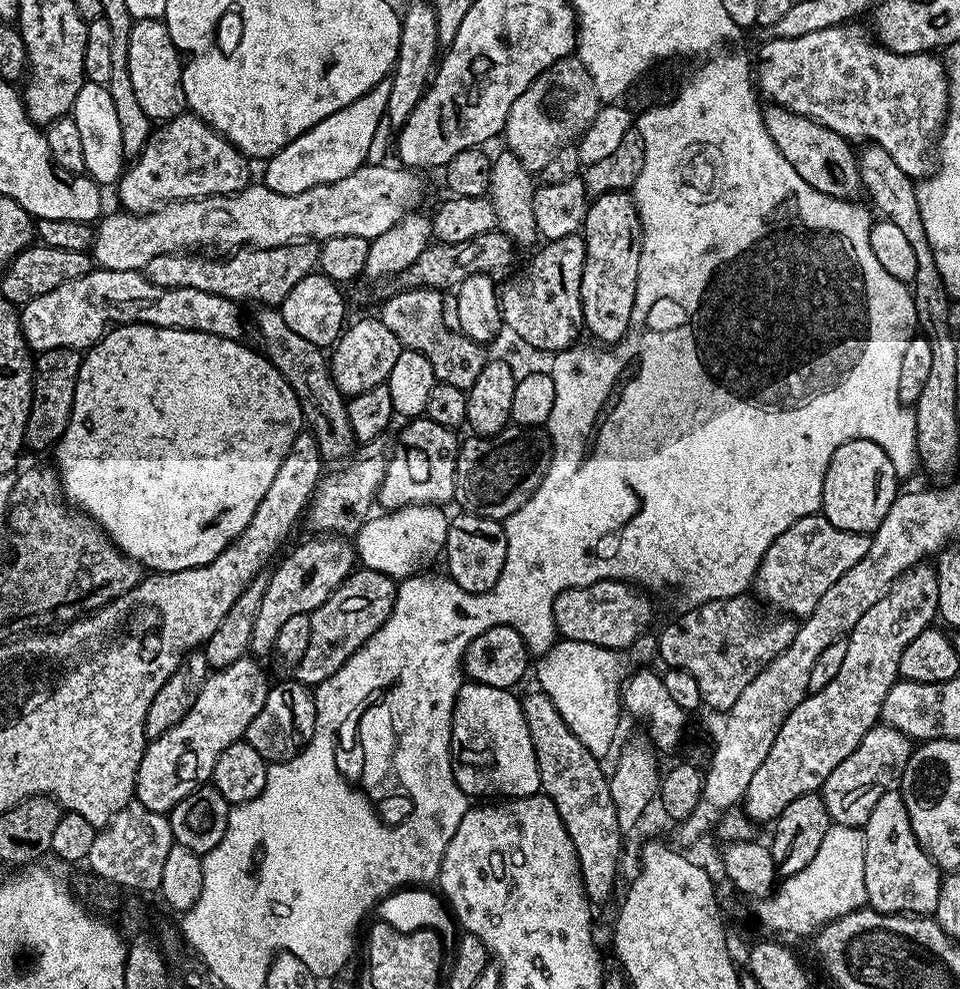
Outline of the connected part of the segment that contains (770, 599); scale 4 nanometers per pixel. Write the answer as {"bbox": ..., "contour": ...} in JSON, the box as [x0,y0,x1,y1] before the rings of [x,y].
{"bbox":[755,514,869,618],"contour":[[[822,514],[802,518],[798,522],[794,522],[794,526],[790,526],[790,530],[778,534],[778,538],[774,538],[770,550],[766,550],[756,571],[755,595],[761,601],[764,599],[766,603],[773,604],[776,607],[773,609],[779,610],[781,613],[793,618],[806,617],[814,610],[814,606],[818,606],[822,594],[826,594],[826,590],[830,590],[830,586],[834,586],[834,582],[838,582],[838,578],[842,578],[842,574],[846,574],[846,570],[850,570],[850,566],[854,566],[854,562],[858,562],[864,557],[868,549],[868,542],[869,537],[865,533],[838,530],[838,526],[834,526]]]}

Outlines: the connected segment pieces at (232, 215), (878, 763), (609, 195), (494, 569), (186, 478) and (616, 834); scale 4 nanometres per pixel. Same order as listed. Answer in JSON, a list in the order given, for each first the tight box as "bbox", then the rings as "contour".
[{"bbox":[90,163,424,272],"contour":[[[366,163],[342,180],[314,186],[300,194],[282,195],[262,182],[254,182],[232,196],[176,201],[141,214],[110,214],[97,223],[90,254],[97,267],[139,272],[161,254],[194,252],[200,246],[228,248],[224,250],[277,248],[299,242],[323,242],[332,237],[360,237],[371,242],[404,216],[417,211],[424,198],[424,184],[418,177],[421,175],[390,165]]]},{"bbox":[822,722,913,828],"contour":[[[877,722],[864,735],[858,750],[854,750],[846,762],[838,762],[838,766],[834,766],[834,774],[826,778],[822,795],[832,823],[863,828],[870,818],[870,810],[874,810],[874,802],[899,785],[900,776],[906,770],[906,762],[912,757],[913,747],[913,741],[906,734],[888,724]]]},{"bbox":[582,191,644,346],"contour":[[[627,191],[607,192],[595,197],[589,203],[588,213],[582,229],[584,238],[584,269],[582,270],[582,314],[587,335],[597,336],[604,346],[619,344],[628,332],[630,318],[634,310],[634,298],[638,290],[638,264],[642,258],[644,231],[640,225],[640,215],[636,202]]]},{"bbox":[442,510,506,592],"contour":[[[460,510],[457,511],[457,516],[454,515],[448,522],[448,533],[446,534],[446,540],[442,549],[442,556],[448,559],[448,572],[452,575],[452,580],[457,589],[461,592],[491,592],[492,587],[498,582],[498,578],[502,574],[502,566],[506,562],[506,534],[504,533],[503,523],[499,520],[491,520],[490,518],[482,518],[478,514],[470,514],[469,512]]]},{"bbox":[54,324,304,573],"contour":[[[122,324],[105,332],[97,344],[83,353],[74,390],[74,410],[70,414],[66,434],[55,445],[54,467],[60,477],[65,500],[94,520],[125,556],[153,573],[177,572],[197,568],[218,558],[218,554],[222,554],[222,550],[226,550],[226,546],[238,539],[242,530],[246,530],[250,518],[254,518],[254,510],[258,510],[258,502],[262,502],[262,494],[266,494],[270,482],[274,482],[274,474],[278,474],[282,458],[286,458],[304,423],[304,412],[294,390],[263,351],[256,349],[255,352],[240,340],[218,338],[198,330]]]},{"bbox":[523,690,625,905],"contour":[[[533,690],[528,697],[523,697],[524,717],[526,726],[530,730],[530,738],[534,742],[534,754],[538,758],[538,774],[543,795],[548,796],[558,806],[558,814],[574,842],[576,857],[580,862],[580,876],[584,879],[584,890],[588,893],[588,899],[593,905],[604,904],[616,892],[616,875],[620,872],[620,851],[624,848],[625,837],[618,826],[618,814],[615,810],[614,799],[611,797],[609,777],[604,774],[601,761],[562,722],[562,714],[554,710],[554,702],[545,692]]]}]

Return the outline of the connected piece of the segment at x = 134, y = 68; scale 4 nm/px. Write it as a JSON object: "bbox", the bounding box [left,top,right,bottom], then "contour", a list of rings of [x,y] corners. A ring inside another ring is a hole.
{"bbox":[128,20,188,122],"contour":[[[137,20],[128,39],[128,69],[138,106],[149,121],[163,122],[185,115],[188,103],[184,93],[184,65],[163,20]]]}

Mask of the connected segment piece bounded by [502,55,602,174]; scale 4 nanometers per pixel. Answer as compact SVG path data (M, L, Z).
M575 55L556 60L510 106L510 114L504 123L502 140L505 140L507 151L514 153L518 162L526 166L526 170L539 174L543 167L563 147L584 133L602 107L602 98L594 86L594 78L590 78L590 70Z

